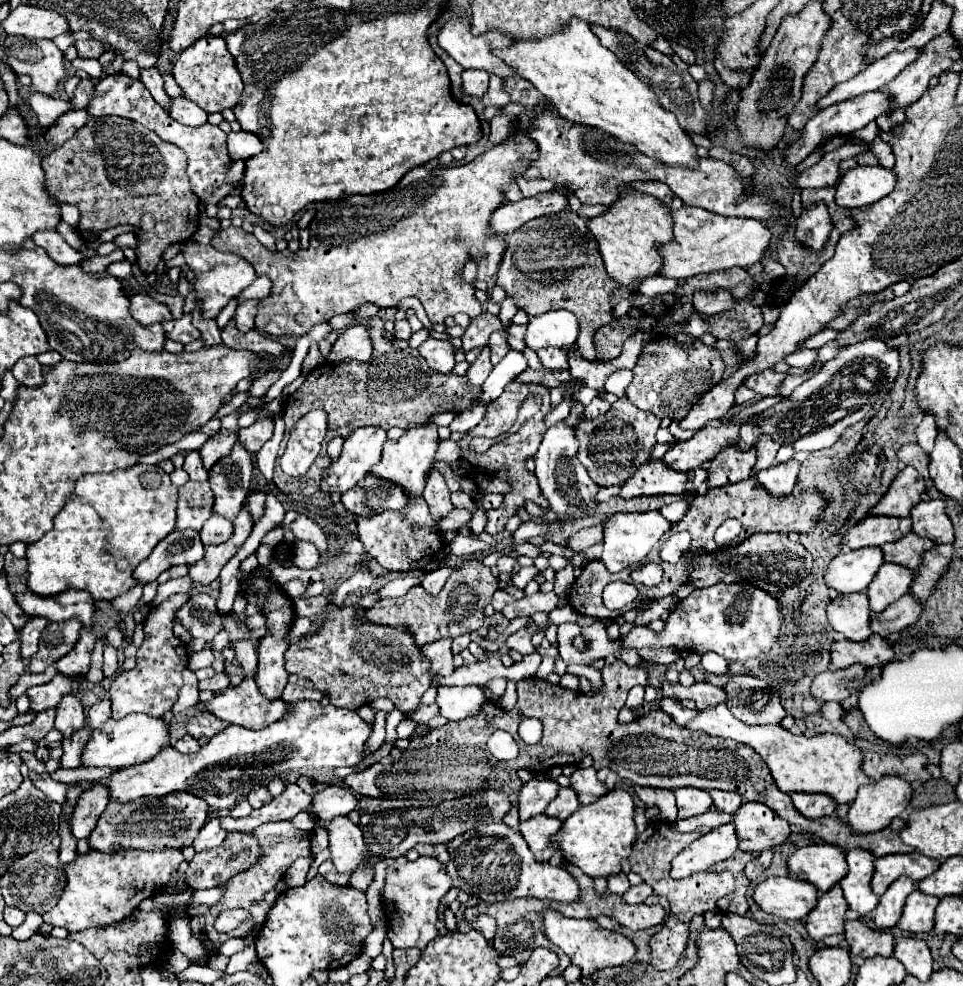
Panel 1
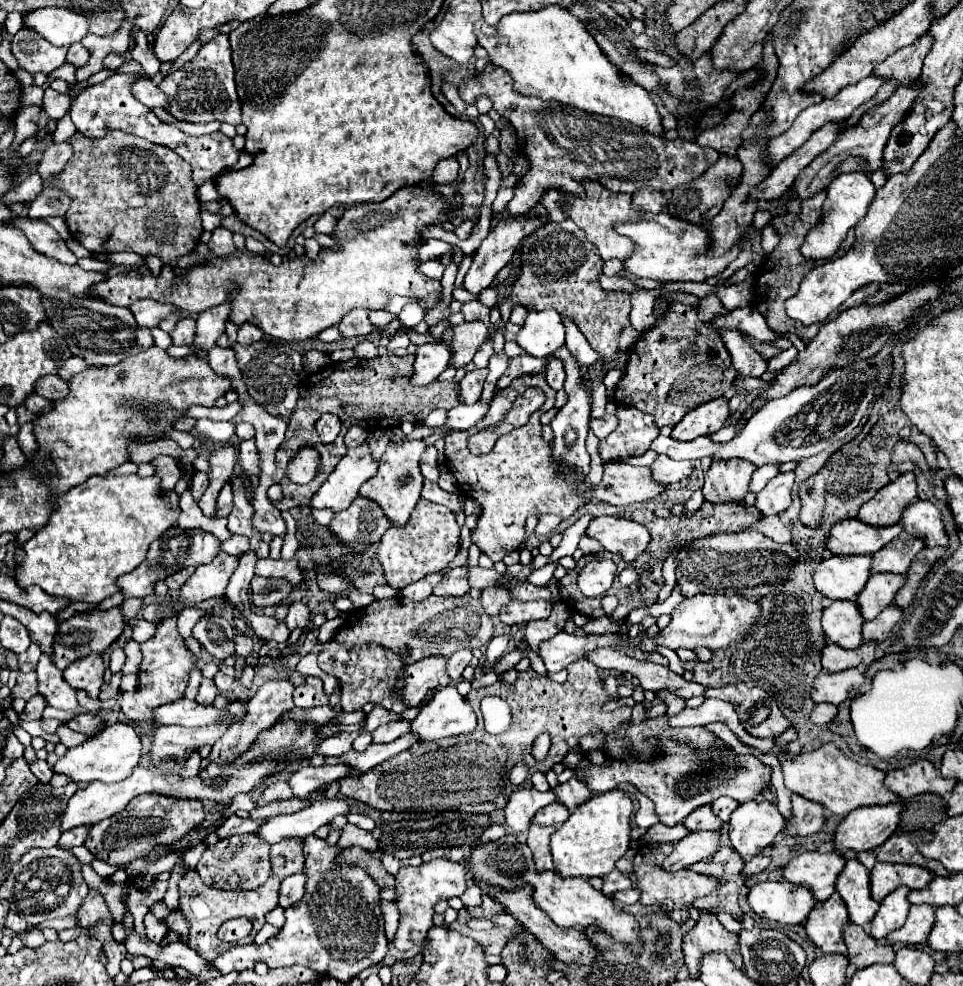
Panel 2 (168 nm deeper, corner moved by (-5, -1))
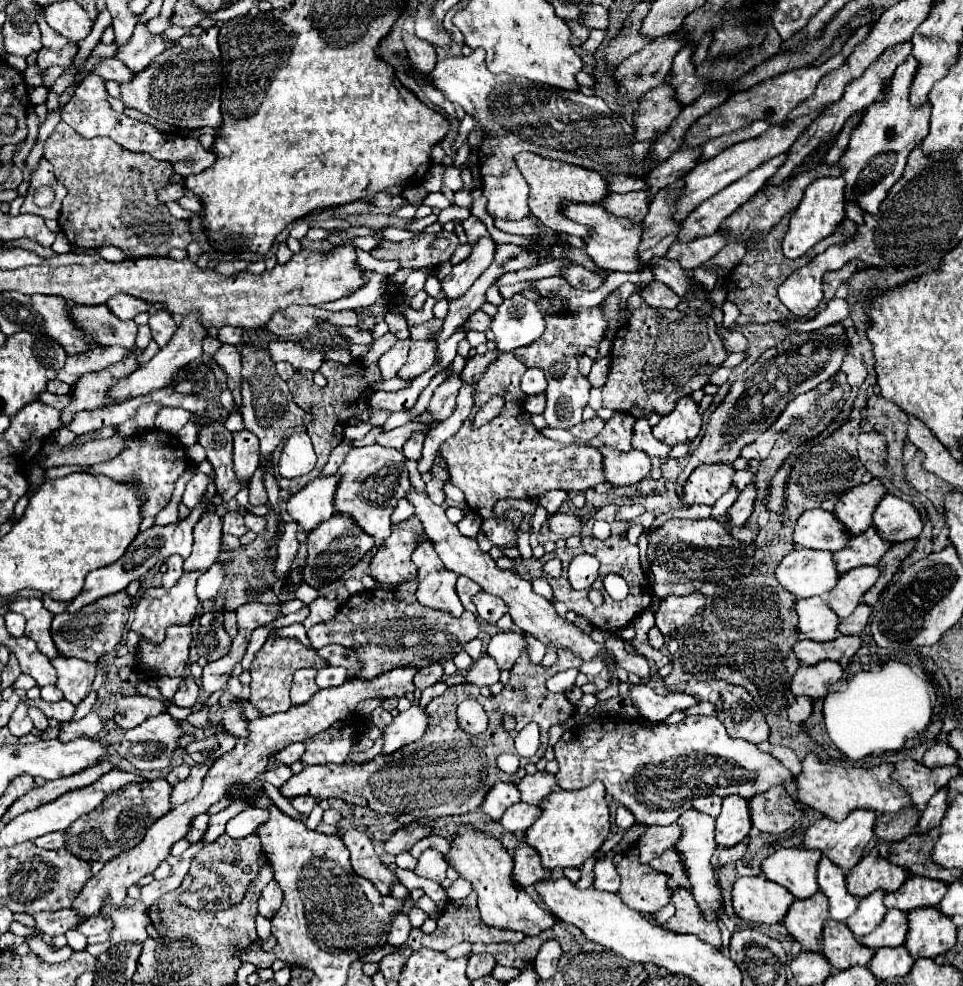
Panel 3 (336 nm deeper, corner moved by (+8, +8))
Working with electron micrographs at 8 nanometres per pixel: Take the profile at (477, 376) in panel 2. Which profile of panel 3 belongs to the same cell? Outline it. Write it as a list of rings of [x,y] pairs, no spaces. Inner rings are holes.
[[[451,374],[447,378],[447,382],[443,382],[435,390],[435,394],[433,394],[433,398],[431,398],[429,406],[427,406],[427,412],[431,412],[431,428],[437,426],[437,424],[441,424],[443,420],[447,420],[453,414],[453,410],[455,410],[455,398],[459,394],[461,384],[463,382],[459,380],[459,376]]]

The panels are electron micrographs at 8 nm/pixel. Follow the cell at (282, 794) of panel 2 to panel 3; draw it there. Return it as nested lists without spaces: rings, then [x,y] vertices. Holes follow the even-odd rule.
[[[277,766],[277,768],[269,770],[269,772],[265,772],[263,776],[265,776],[265,780],[271,782],[275,788],[281,788],[281,786],[291,778],[291,768],[289,768],[289,766]]]

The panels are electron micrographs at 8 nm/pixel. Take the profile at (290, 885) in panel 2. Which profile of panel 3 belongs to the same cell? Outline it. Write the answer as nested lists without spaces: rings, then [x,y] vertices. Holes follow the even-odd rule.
[[[271,880],[263,892],[261,892],[261,898],[259,898],[259,914],[263,918],[273,918],[275,912],[279,912],[281,908],[281,902],[283,902],[283,890],[279,888],[279,884],[275,880]]]

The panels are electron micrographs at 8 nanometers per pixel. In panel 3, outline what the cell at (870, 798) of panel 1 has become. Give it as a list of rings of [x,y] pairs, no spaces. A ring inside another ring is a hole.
[[[867,810],[851,812],[851,816],[847,816],[841,822],[821,818],[805,832],[803,846],[821,850],[829,860],[833,860],[833,864],[837,864],[843,870],[849,870],[855,864],[859,864],[859,860],[863,858],[863,848],[873,840],[873,826],[875,826],[875,812],[867,812]]]

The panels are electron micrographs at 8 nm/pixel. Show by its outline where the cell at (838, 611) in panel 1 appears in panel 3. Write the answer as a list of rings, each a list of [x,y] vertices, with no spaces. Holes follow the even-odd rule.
[[[823,598],[797,600],[795,612],[799,616],[797,630],[805,638],[827,642],[827,640],[835,640],[835,636],[839,634],[837,632],[839,618],[835,612],[831,612],[831,608]]]

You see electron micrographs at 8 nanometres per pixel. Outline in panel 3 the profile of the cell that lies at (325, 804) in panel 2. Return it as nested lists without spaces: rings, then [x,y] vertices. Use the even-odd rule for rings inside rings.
[[[247,808],[243,812],[239,812],[235,818],[231,818],[227,822],[227,830],[225,834],[231,838],[245,838],[249,834],[253,834],[265,820],[267,820],[269,812],[261,810],[261,808]]]

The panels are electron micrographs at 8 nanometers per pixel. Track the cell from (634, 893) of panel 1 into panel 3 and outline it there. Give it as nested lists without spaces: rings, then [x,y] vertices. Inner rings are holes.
[[[605,858],[605,860],[599,860],[593,868],[595,872],[595,880],[593,880],[593,886],[597,890],[607,890],[607,892],[617,892],[619,888],[619,874],[611,862],[611,858]]]

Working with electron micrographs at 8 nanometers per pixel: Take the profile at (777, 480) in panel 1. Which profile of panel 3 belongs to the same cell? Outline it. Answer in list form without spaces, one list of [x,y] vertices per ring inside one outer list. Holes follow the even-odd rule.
[[[749,484],[749,486],[737,496],[735,504],[733,504],[731,510],[729,510],[729,524],[727,524],[729,532],[739,530],[739,528],[747,522],[747,518],[751,516],[751,510],[753,510],[753,502],[755,502],[755,486]]]

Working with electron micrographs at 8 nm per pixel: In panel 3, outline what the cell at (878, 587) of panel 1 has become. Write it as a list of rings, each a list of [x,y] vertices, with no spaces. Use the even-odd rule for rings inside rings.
[[[859,566],[851,572],[841,574],[839,584],[835,584],[833,592],[827,596],[827,604],[839,618],[847,618],[877,578],[879,570],[875,566]]]

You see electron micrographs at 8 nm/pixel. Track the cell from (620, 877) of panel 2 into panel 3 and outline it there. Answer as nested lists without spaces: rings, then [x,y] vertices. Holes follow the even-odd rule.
[[[591,858],[591,860],[587,860],[587,864],[583,864],[583,868],[581,868],[581,878],[579,878],[579,882],[577,882],[577,888],[579,890],[585,890],[585,888],[589,888],[591,884],[593,884],[593,864],[595,864],[597,860],[595,858]]]

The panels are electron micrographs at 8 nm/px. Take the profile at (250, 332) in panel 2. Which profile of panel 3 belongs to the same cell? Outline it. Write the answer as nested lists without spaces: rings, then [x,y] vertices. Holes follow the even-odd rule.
[[[227,326],[227,328],[221,328],[221,330],[219,330],[219,336],[217,336],[217,338],[219,338],[223,344],[235,346],[235,344],[241,342],[241,334],[243,334],[241,328],[231,328],[231,326]]]

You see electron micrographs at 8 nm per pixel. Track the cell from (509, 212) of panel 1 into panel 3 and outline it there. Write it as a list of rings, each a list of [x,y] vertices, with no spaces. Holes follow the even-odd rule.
[[[481,238],[471,256],[453,266],[453,270],[441,280],[441,290],[445,294],[447,300],[457,300],[461,298],[469,288],[471,284],[489,268],[489,264],[493,262],[493,254],[495,254],[495,242],[491,238]]]

